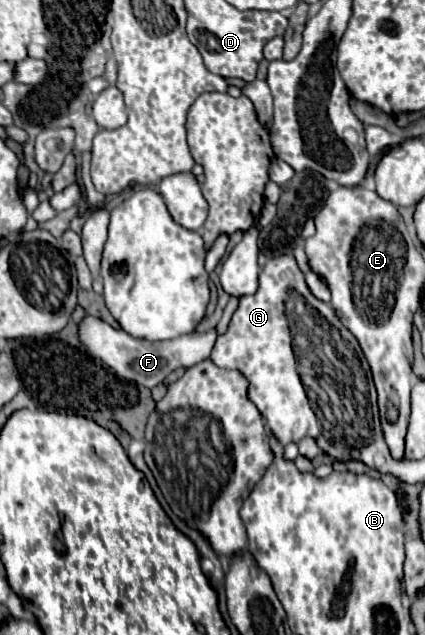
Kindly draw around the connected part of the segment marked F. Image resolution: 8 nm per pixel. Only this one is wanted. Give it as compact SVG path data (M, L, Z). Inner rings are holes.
M85 314L83 320L77 324L77 336L83 342L83 346L87 348L87 352L91 356L99 358L109 368L113 368L119 378L129 380L129 382L137 382L137 384L147 386L147 388L153 388L159 382L163 382L163 378L169 372L173 372L175 368L181 368L181 366L191 368L197 362L209 358L209 354L213 350L213 342L215 342L213 330L203 332L203 334L185 334L185 336L179 336L173 340L161 340L161 342L137 340L137 338L129 336L127 332L113 328L105 320L95 318L91 314Z

